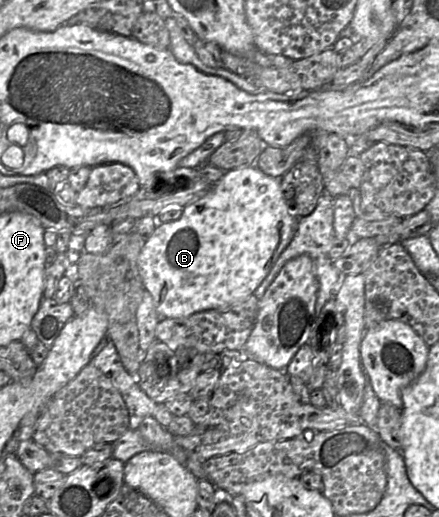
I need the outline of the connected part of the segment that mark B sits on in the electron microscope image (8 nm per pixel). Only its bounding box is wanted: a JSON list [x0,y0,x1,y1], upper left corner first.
[139,165,299,318]

